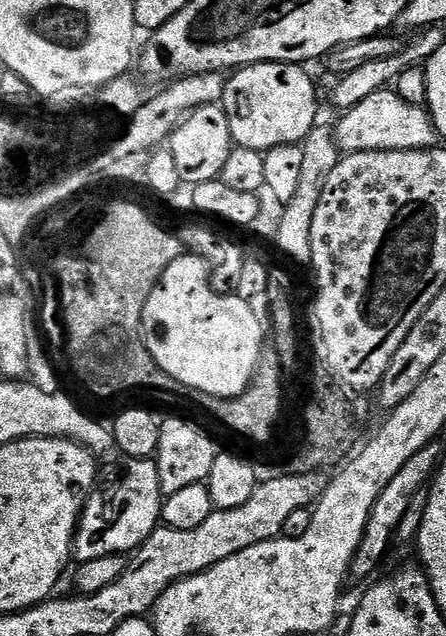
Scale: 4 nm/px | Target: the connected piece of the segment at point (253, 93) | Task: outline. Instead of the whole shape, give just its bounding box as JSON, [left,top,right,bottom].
[222,62,318,152]

